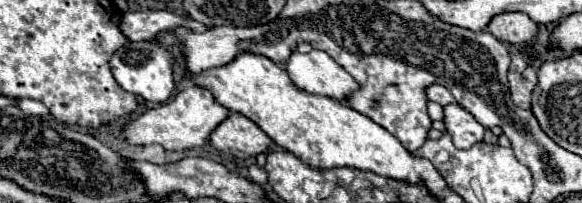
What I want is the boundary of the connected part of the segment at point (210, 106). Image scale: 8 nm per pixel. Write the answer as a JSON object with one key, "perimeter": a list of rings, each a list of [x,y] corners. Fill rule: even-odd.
{"perimeter":[[[190,84],[182,92],[178,92],[174,100],[146,110],[140,118],[130,122],[124,128],[124,136],[130,144],[142,144],[142,146],[160,144],[166,150],[188,150],[194,146],[204,146],[212,130],[228,116],[230,116],[230,110],[214,102],[214,94],[210,94],[210,90]]]}

